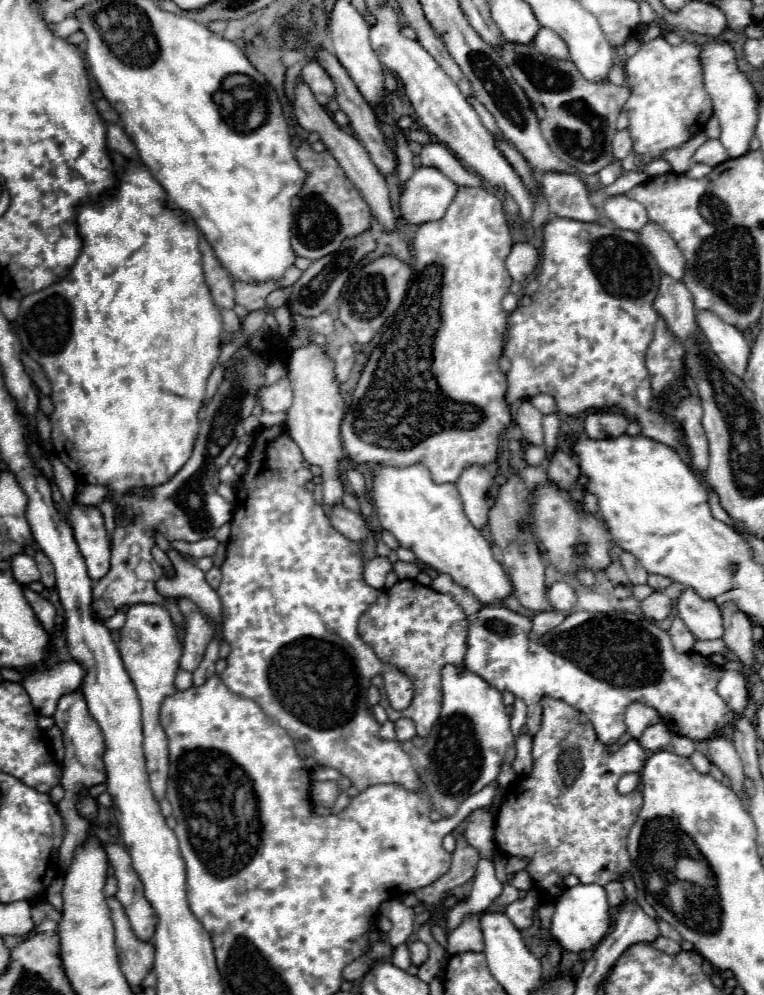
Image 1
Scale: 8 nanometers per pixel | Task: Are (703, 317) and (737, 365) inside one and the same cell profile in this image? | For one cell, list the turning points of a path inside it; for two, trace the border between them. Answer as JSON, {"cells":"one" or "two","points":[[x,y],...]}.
{"cells":"one","points":[[740,361]]}

